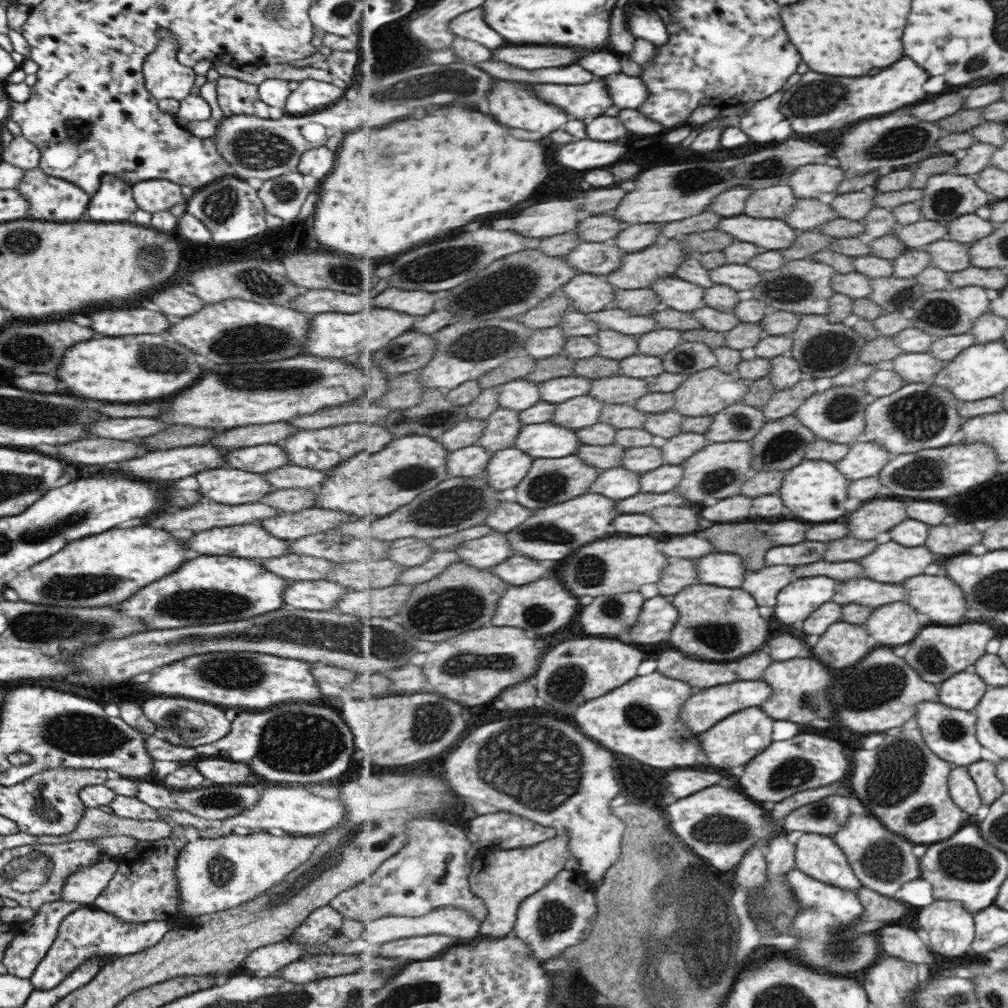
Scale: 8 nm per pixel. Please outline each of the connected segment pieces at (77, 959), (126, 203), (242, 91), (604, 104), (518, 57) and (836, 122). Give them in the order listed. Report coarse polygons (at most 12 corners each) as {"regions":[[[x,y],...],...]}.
{"regions":[[[90,906],[63,917],[29,980],[57,986],[92,956],[153,946],[163,921],[123,922]],[[103,175],[83,220],[129,221],[138,208],[131,187]],[[225,76],[215,87],[223,117],[269,119],[257,85]],[[607,82],[535,84],[535,92],[577,120],[613,106]],[[503,46],[495,60],[527,70],[561,68],[597,48]],[[903,58],[875,76],[807,72],[784,92],[797,134],[845,128],[927,92]]]}

